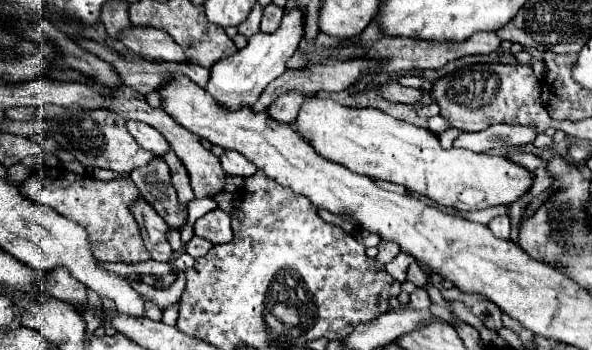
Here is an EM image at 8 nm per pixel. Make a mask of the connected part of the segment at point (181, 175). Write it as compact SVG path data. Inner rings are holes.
M169 151L167 155L163 155L163 159L167 161L169 169L171 169L171 183L177 191L177 197L179 197L179 203L181 205L187 205L189 201L195 199L195 193L191 191L191 183L189 183L189 175L187 175L187 169L183 167L183 163L179 163L179 157Z

